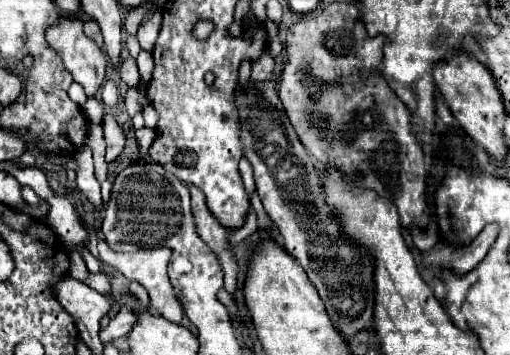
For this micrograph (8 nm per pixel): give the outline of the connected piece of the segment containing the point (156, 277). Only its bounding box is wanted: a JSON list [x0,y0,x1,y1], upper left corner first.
[99,241,183,323]

